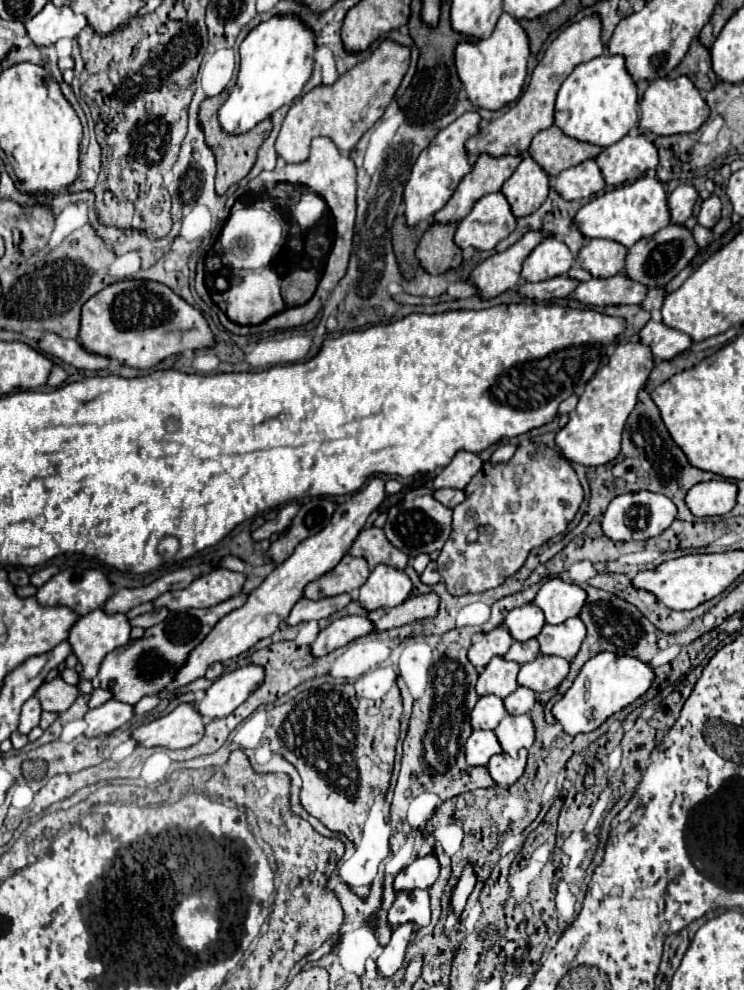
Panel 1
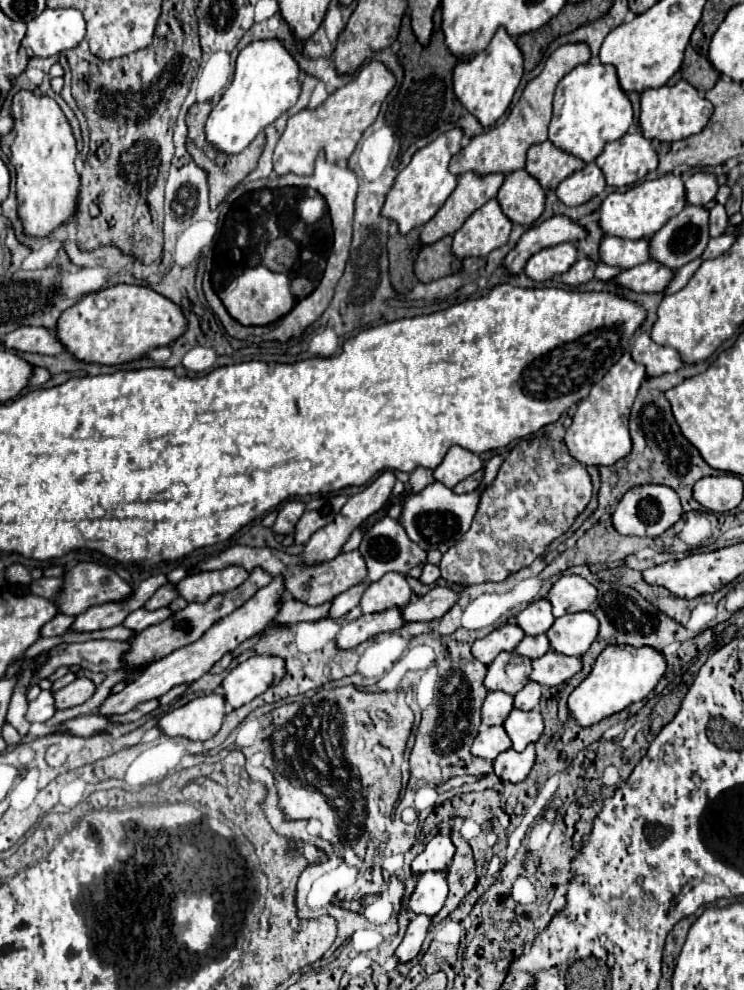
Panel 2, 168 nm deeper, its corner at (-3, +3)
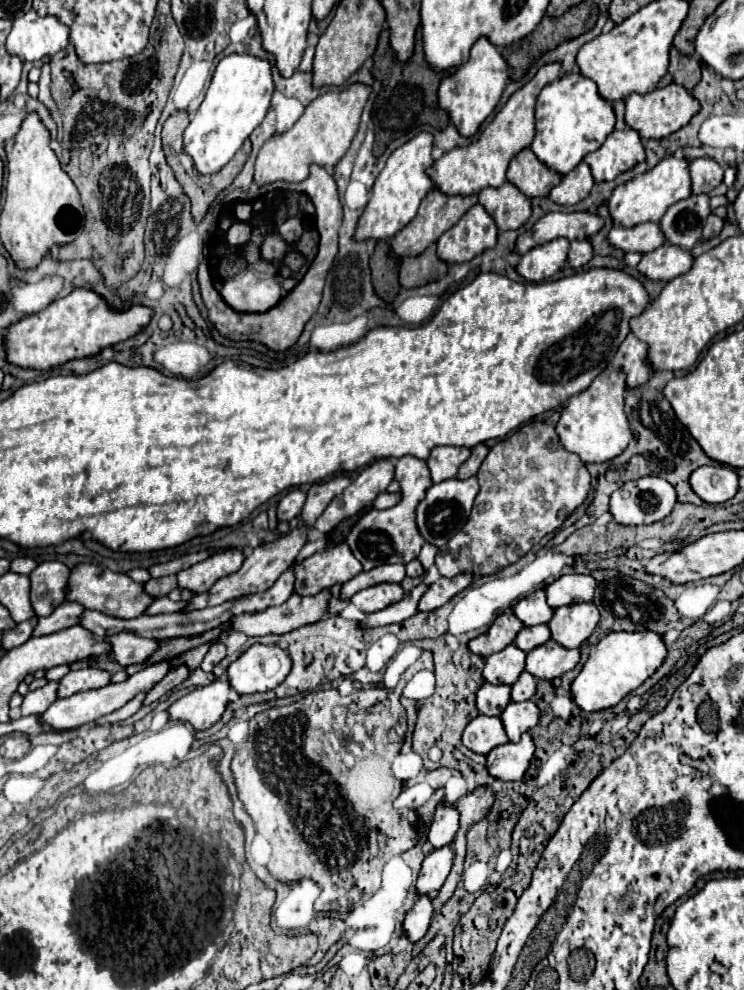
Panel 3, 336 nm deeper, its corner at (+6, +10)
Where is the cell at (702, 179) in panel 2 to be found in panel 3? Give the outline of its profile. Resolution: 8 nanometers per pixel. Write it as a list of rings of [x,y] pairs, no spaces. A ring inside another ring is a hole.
[[[696,158],[690,162],[692,194],[708,194],[722,182],[724,168],[712,158]]]

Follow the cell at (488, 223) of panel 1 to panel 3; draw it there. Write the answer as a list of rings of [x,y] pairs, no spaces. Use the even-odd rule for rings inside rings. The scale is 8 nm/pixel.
[[[474,204],[456,226],[438,240],[438,256],[444,262],[468,262],[486,248],[496,246],[498,226],[484,206]]]

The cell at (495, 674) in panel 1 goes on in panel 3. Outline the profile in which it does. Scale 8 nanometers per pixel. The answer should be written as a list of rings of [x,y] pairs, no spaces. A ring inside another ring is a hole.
[[[510,644],[502,652],[496,652],[486,658],[486,666],[484,666],[482,676],[490,684],[512,686],[524,670],[524,660],[526,660],[526,654],[518,646]]]

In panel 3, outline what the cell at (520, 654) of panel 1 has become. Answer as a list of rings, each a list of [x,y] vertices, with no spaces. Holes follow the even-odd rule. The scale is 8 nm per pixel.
[[[540,624],[540,626],[524,626],[524,628],[518,632],[514,644],[516,644],[520,650],[530,652],[530,650],[534,650],[536,646],[542,646],[542,644],[548,642],[548,640],[550,640],[550,630],[548,630],[546,624]]]

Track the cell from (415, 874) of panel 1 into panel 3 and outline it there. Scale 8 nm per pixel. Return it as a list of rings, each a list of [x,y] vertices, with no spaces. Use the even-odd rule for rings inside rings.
[[[440,804],[434,814],[434,822],[428,832],[428,842],[434,850],[440,846],[448,846],[454,840],[454,834],[458,830],[458,812],[454,806]]]

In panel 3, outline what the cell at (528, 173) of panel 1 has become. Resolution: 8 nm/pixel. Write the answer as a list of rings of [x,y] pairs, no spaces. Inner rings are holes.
[[[508,180],[500,188],[484,188],[478,194],[478,202],[496,220],[498,230],[516,230],[532,214],[530,198]]]

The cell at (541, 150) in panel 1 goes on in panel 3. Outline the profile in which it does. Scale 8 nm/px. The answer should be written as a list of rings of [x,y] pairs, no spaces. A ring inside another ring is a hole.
[[[524,148],[512,158],[506,180],[518,186],[528,198],[534,198],[548,196],[552,186],[556,186],[562,176],[548,168],[544,162],[540,162],[530,148]]]

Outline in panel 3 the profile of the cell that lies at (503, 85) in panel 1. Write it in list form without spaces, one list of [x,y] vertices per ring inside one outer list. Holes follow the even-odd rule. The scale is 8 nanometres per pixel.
[[[482,36],[472,46],[470,60],[464,62],[454,74],[442,78],[440,90],[438,90],[440,108],[450,112],[450,118],[454,120],[456,128],[460,130],[460,134],[474,136],[478,132],[480,124],[498,106],[506,82],[508,82],[508,64],[506,64],[504,56],[500,54],[500,50],[488,38]]]

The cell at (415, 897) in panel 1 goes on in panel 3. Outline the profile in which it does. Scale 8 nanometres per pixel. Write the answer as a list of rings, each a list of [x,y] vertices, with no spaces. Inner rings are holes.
[[[444,846],[440,850],[432,850],[424,858],[422,870],[420,870],[418,880],[416,880],[416,892],[420,896],[428,896],[428,894],[440,890],[446,876],[450,874],[452,858],[454,858],[454,850],[450,846]]]

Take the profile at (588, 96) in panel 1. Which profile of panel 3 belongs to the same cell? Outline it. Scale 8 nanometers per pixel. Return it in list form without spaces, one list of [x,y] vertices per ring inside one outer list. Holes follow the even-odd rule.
[[[568,72],[542,88],[536,104],[536,136],[530,148],[550,168],[568,174],[586,154],[604,144],[606,136],[614,130],[614,122],[614,108],[598,94],[596,84],[580,72]]]

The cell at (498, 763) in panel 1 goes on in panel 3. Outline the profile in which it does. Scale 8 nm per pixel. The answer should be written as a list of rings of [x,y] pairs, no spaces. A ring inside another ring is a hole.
[[[526,732],[518,744],[508,742],[492,748],[490,754],[486,756],[488,758],[486,768],[498,780],[520,780],[530,766],[532,754],[534,754],[534,742]]]

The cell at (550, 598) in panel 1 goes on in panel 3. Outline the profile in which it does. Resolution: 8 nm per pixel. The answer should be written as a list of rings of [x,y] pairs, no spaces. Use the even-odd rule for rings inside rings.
[[[564,574],[546,586],[548,606],[560,608],[574,602],[590,602],[594,596],[596,580],[584,574]]]

